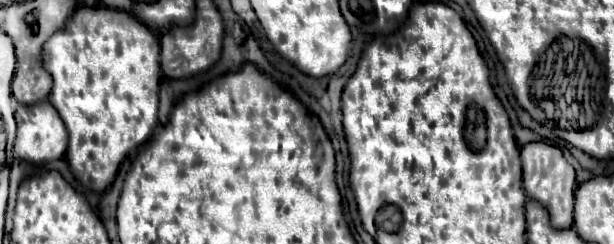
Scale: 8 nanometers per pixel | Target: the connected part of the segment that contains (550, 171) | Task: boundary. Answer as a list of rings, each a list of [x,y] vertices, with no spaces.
[[[528,142],[522,146],[522,172],[524,172],[524,190],[528,198],[536,198],[552,218],[552,226],[570,228],[574,218],[574,190],[576,190],[576,174],[574,168],[566,162],[560,148],[544,144],[544,142]]]

